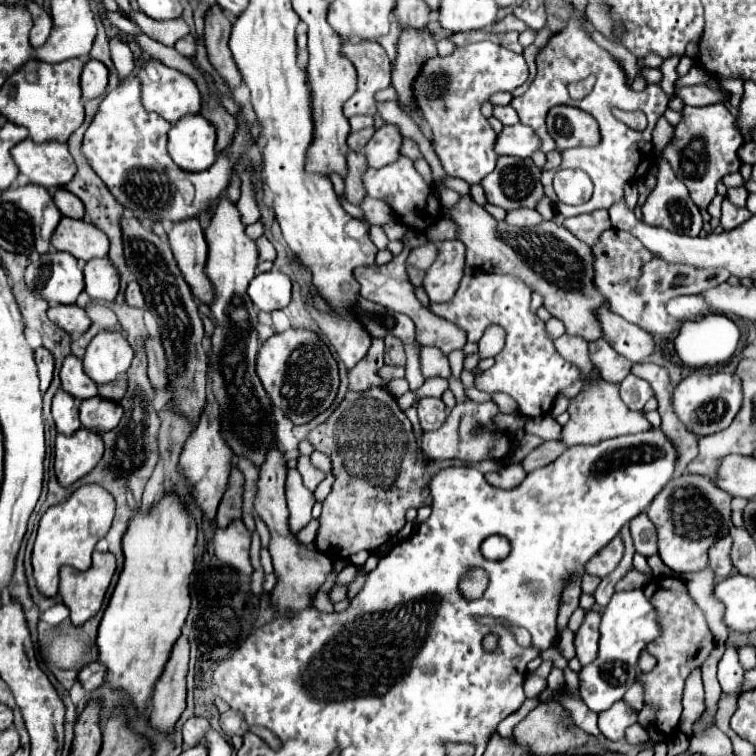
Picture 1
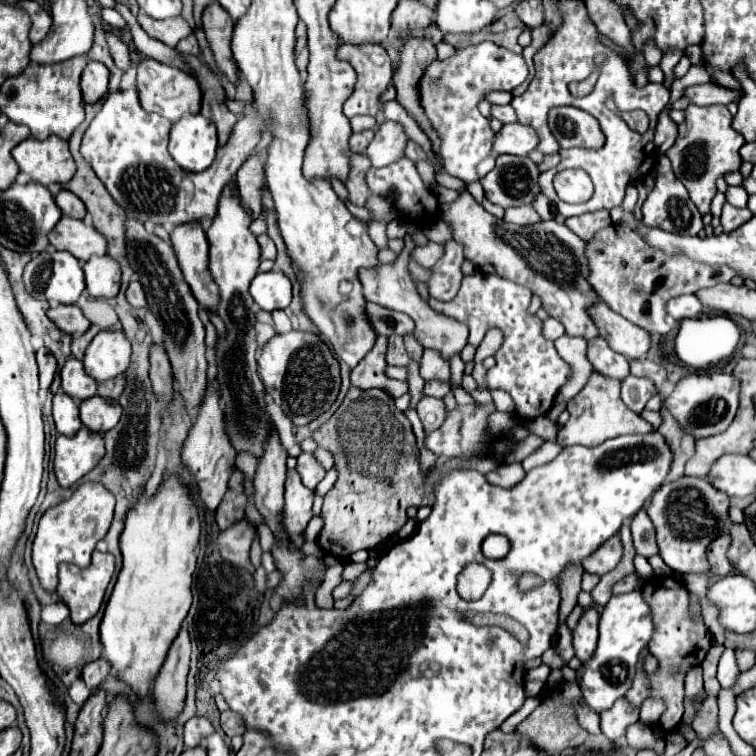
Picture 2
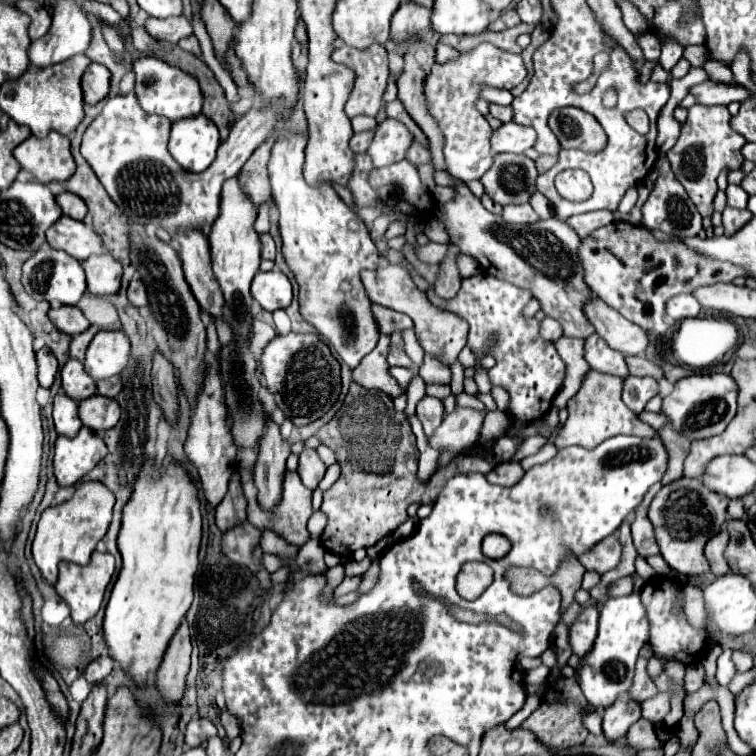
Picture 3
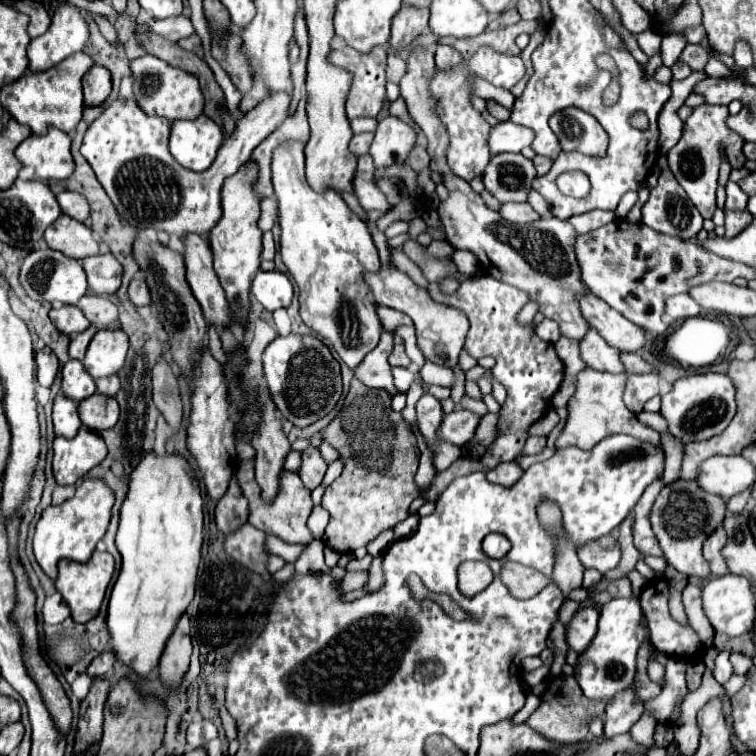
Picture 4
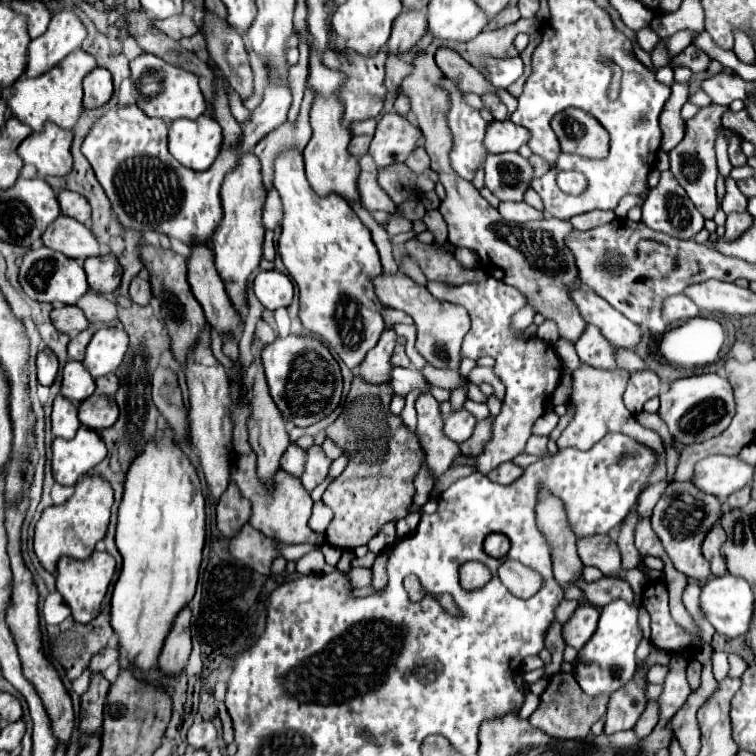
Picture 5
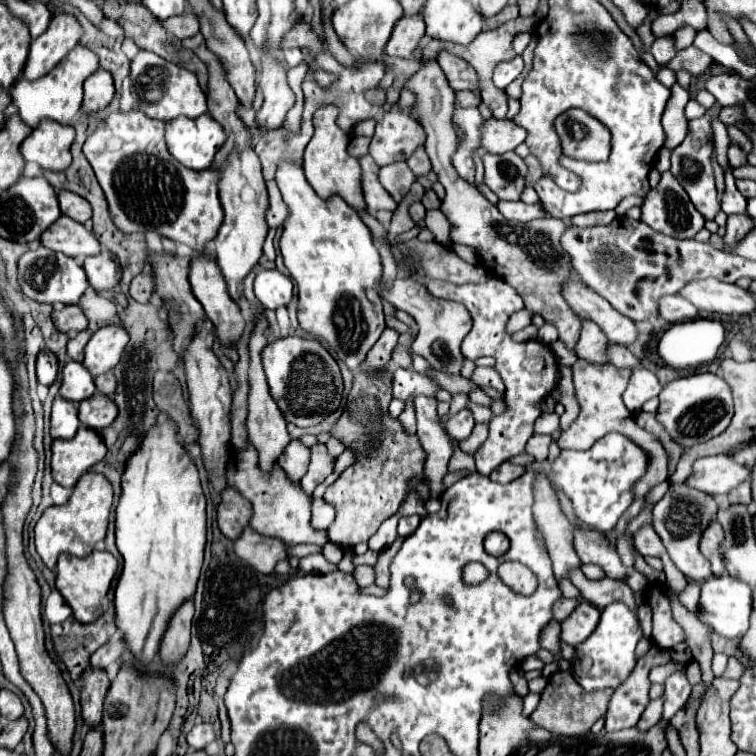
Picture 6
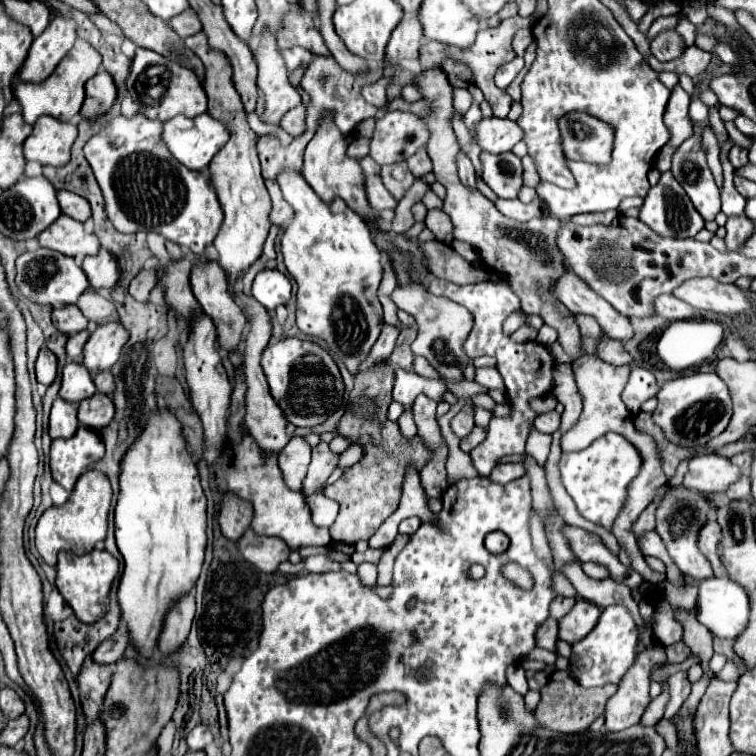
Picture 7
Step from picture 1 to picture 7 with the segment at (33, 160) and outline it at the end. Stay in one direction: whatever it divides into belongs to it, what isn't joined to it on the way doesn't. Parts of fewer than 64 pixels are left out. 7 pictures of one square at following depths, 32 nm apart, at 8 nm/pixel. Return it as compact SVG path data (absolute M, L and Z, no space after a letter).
M40 116L34 124L34 132L24 142L26 160L38 160L40 164L52 164L56 168L70 160L70 148L78 136L78 128L72 122L60 122L52 116Z

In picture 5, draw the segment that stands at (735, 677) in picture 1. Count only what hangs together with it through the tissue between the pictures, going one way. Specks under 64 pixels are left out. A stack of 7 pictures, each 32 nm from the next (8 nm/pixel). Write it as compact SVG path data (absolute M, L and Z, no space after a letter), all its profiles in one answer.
M726 652L714 654L712 656L712 666L714 666L714 678L716 680L726 678L726 672L728 672L728 654Z

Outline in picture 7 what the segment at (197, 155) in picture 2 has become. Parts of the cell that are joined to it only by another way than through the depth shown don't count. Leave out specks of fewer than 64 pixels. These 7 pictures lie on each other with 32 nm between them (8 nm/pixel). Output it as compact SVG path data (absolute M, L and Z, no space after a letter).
M200 114L196 118L176 116L164 122L164 132L162 132L162 140L172 152L172 156L190 170L204 170L214 158L214 154L228 142L228 136L230 136L228 128L220 120L212 118L210 114Z

